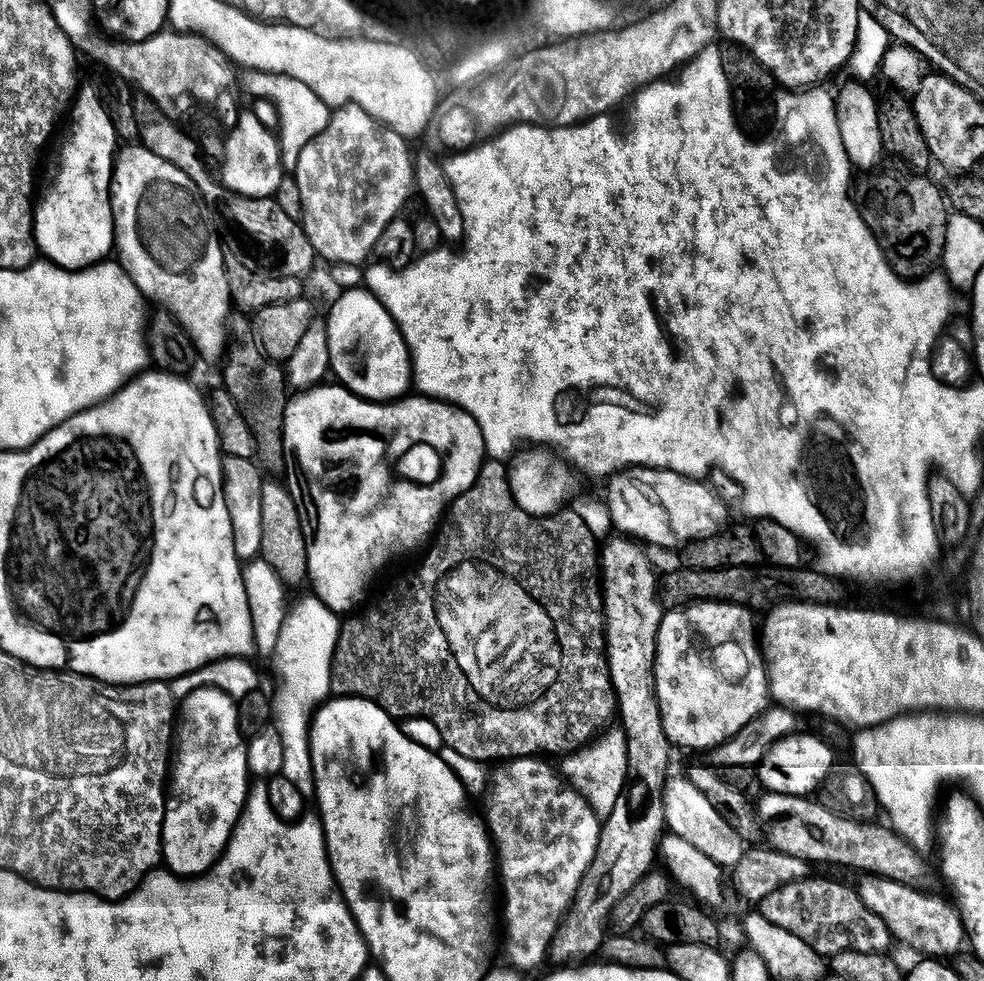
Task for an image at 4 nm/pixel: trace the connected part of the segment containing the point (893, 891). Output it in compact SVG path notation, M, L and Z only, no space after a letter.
M865 875L858 886L858 893L866 908L888 924L893 941L909 944L924 952L928 958L953 957L966 944L966 929L960 913L955 907L948 907L942 901L927 896L924 890L907 888L905 884L895 884L893 880L882 880Z

